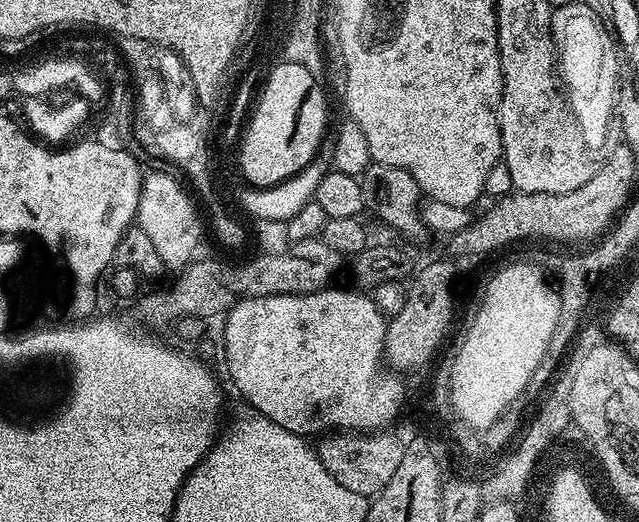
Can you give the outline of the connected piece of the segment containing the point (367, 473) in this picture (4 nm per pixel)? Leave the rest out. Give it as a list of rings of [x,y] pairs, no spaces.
[[[386,431],[377,433],[337,432],[323,436],[316,447],[316,452],[328,472],[339,484],[345,485],[352,493],[364,498],[376,496],[394,477],[402,461],[404,443]]]

